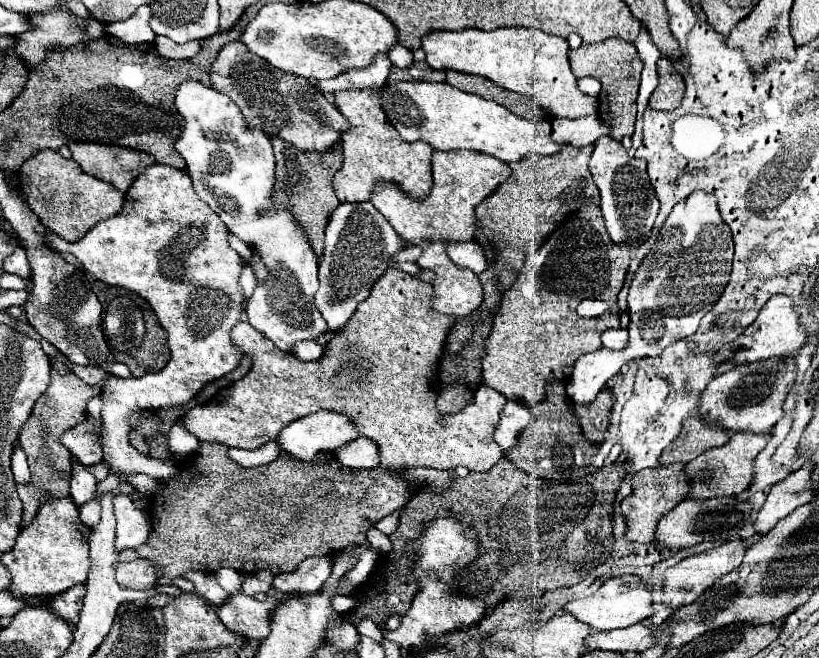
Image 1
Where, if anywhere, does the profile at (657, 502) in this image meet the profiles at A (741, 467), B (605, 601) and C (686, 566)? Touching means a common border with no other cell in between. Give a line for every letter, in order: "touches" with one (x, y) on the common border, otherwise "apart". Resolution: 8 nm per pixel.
A: touches (687, 480)
B: apart
C: apart

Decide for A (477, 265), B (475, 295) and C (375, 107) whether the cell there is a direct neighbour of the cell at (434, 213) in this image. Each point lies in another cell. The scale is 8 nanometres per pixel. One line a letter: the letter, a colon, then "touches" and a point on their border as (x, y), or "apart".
A: touches (462, 241)
B: touches (436, 240)
C: touches (403, 191)

